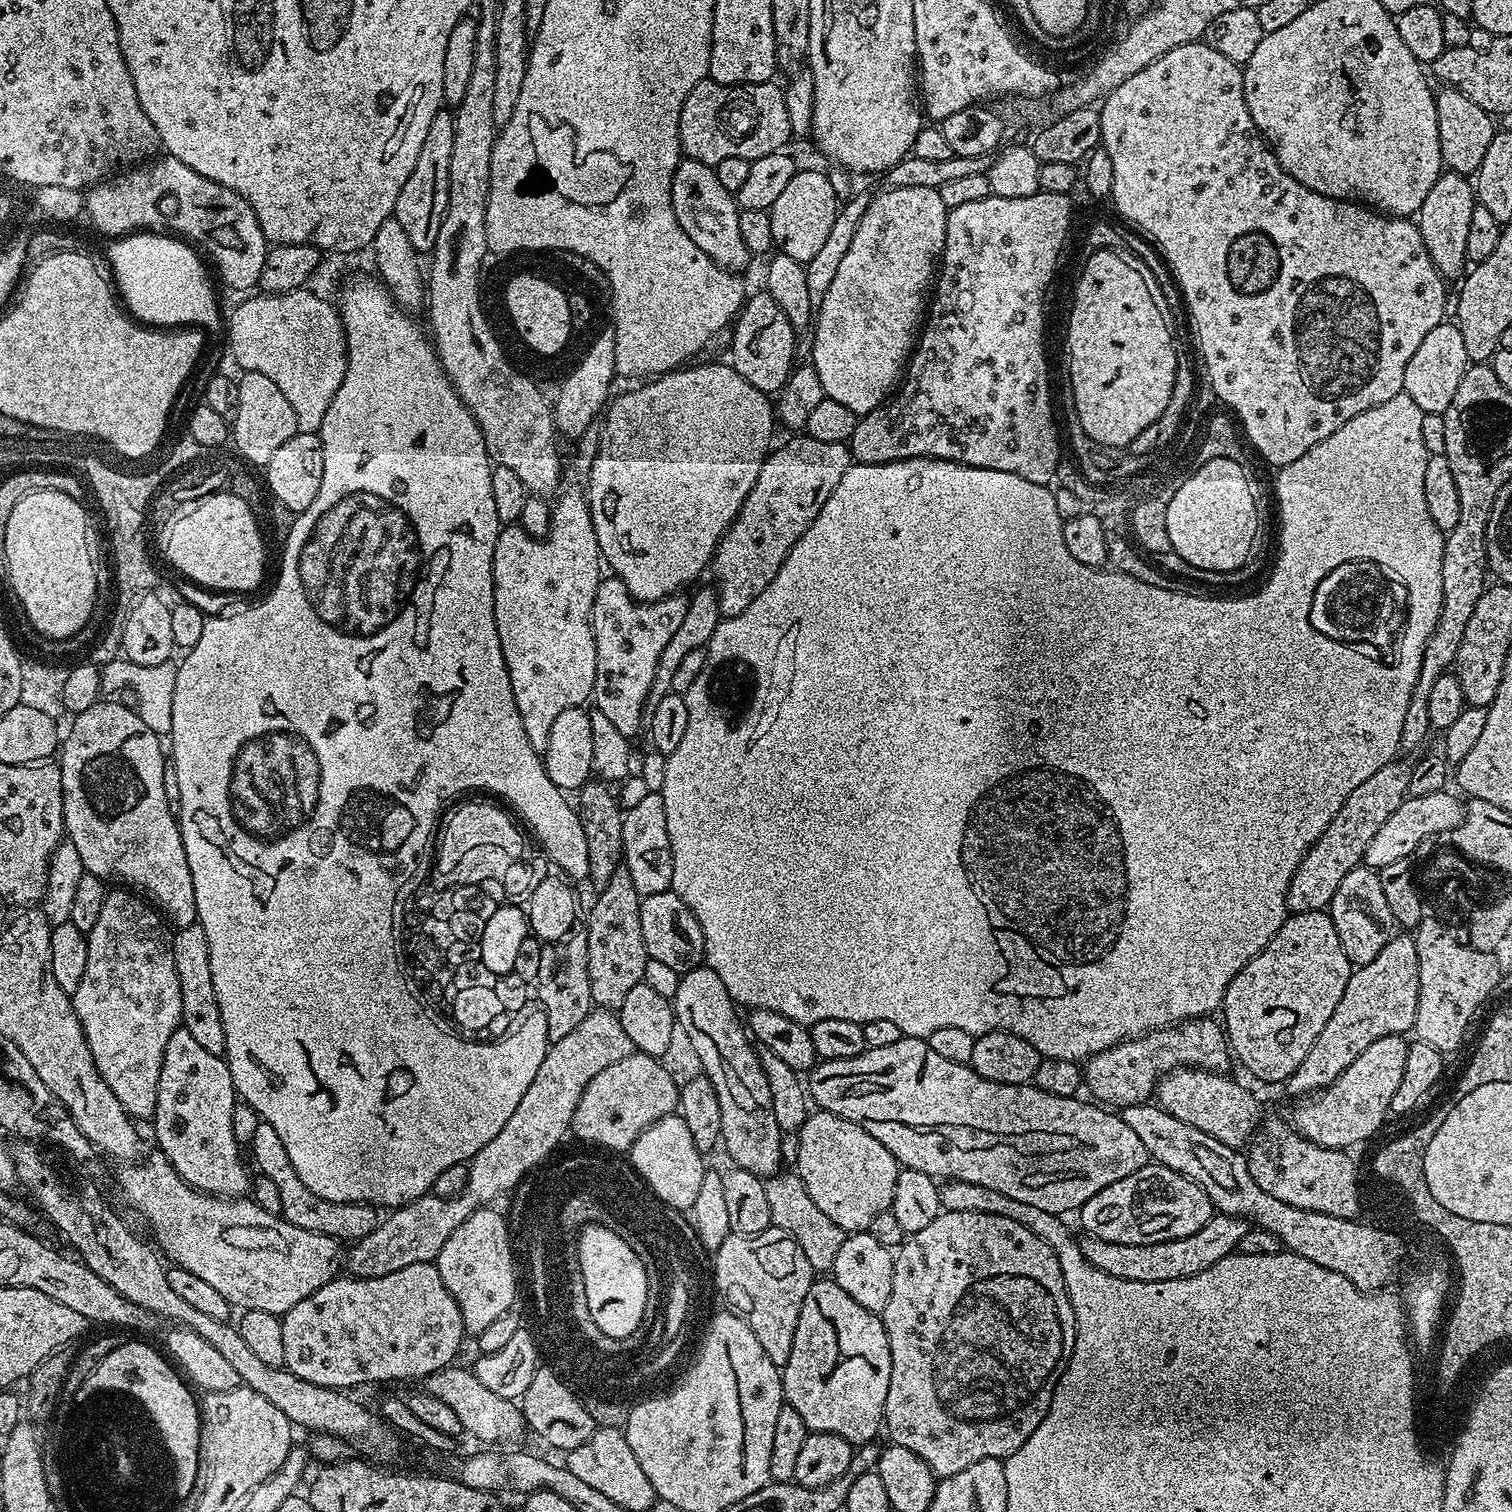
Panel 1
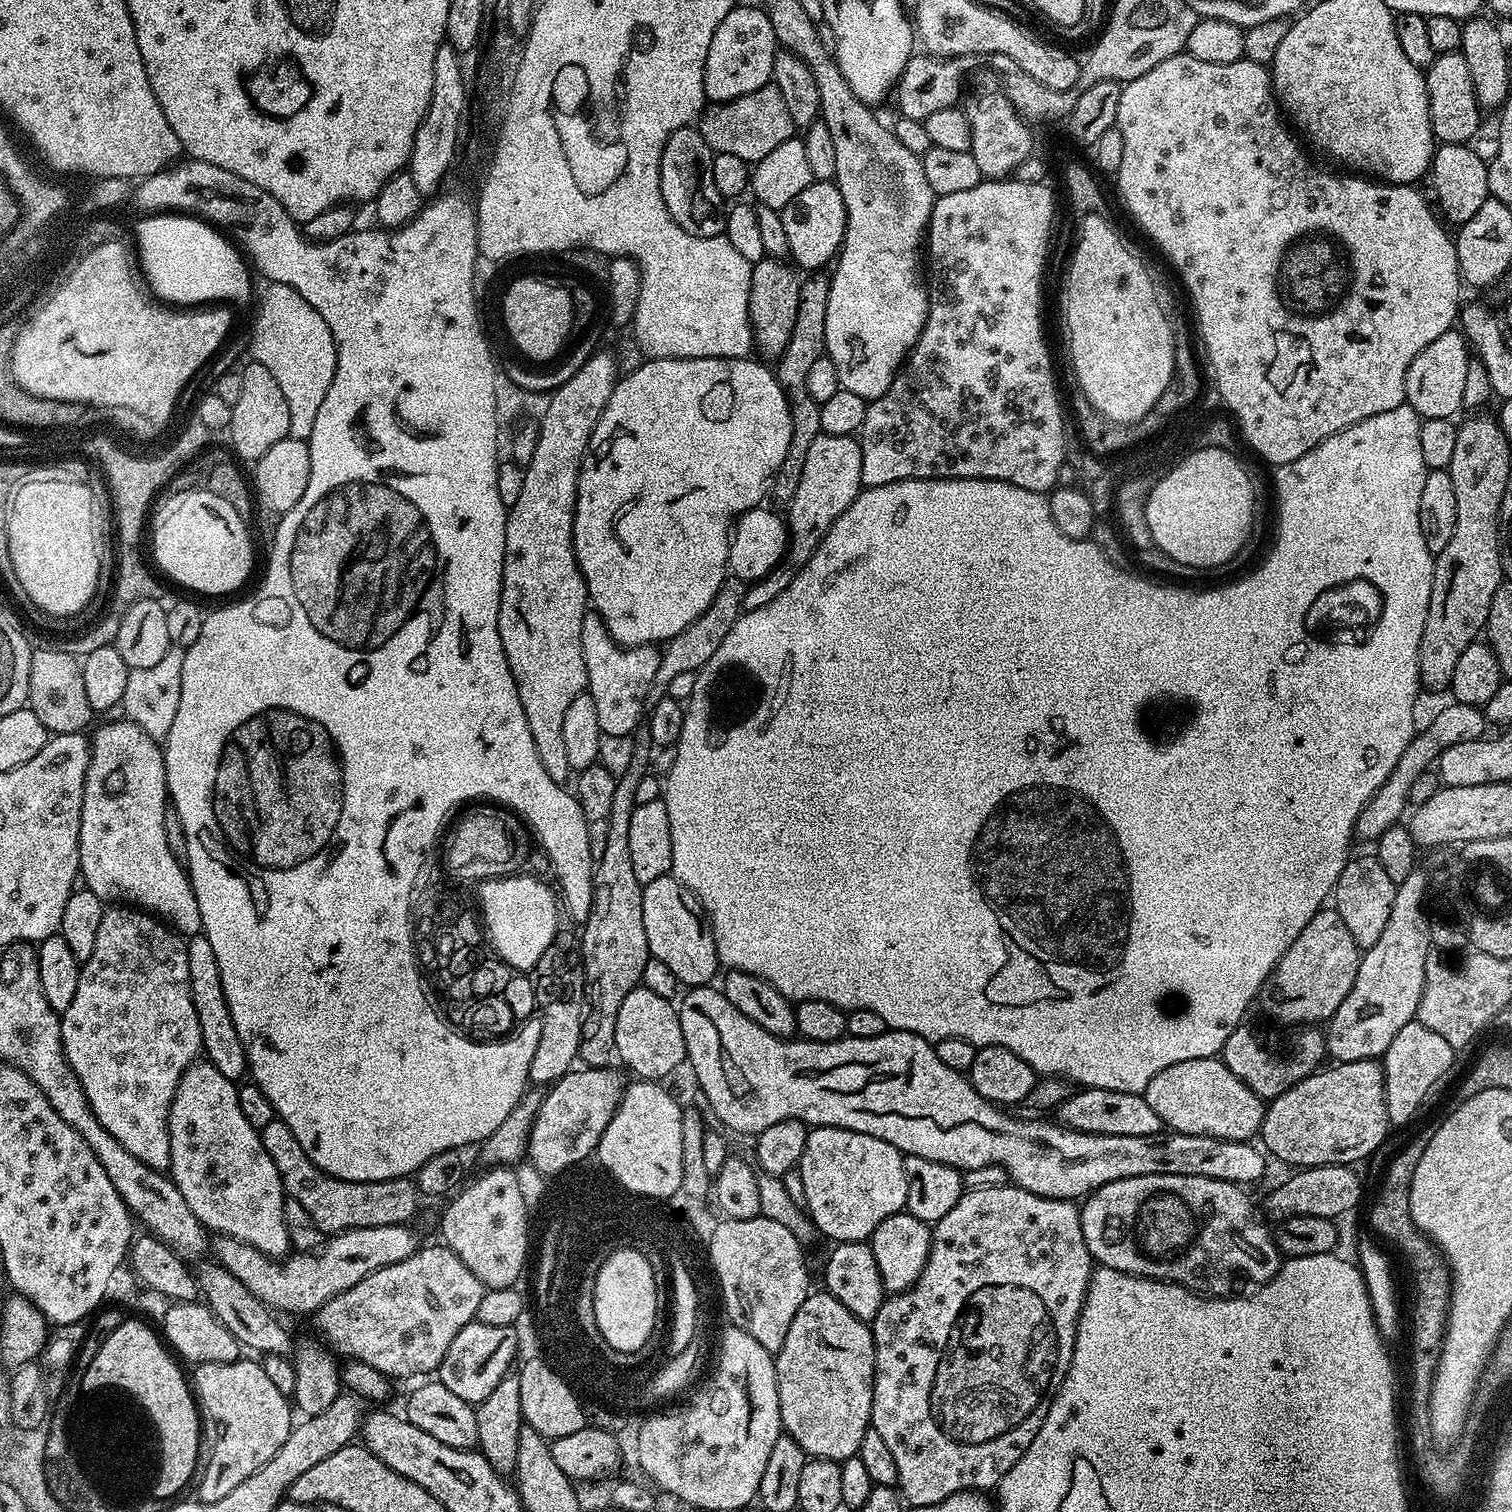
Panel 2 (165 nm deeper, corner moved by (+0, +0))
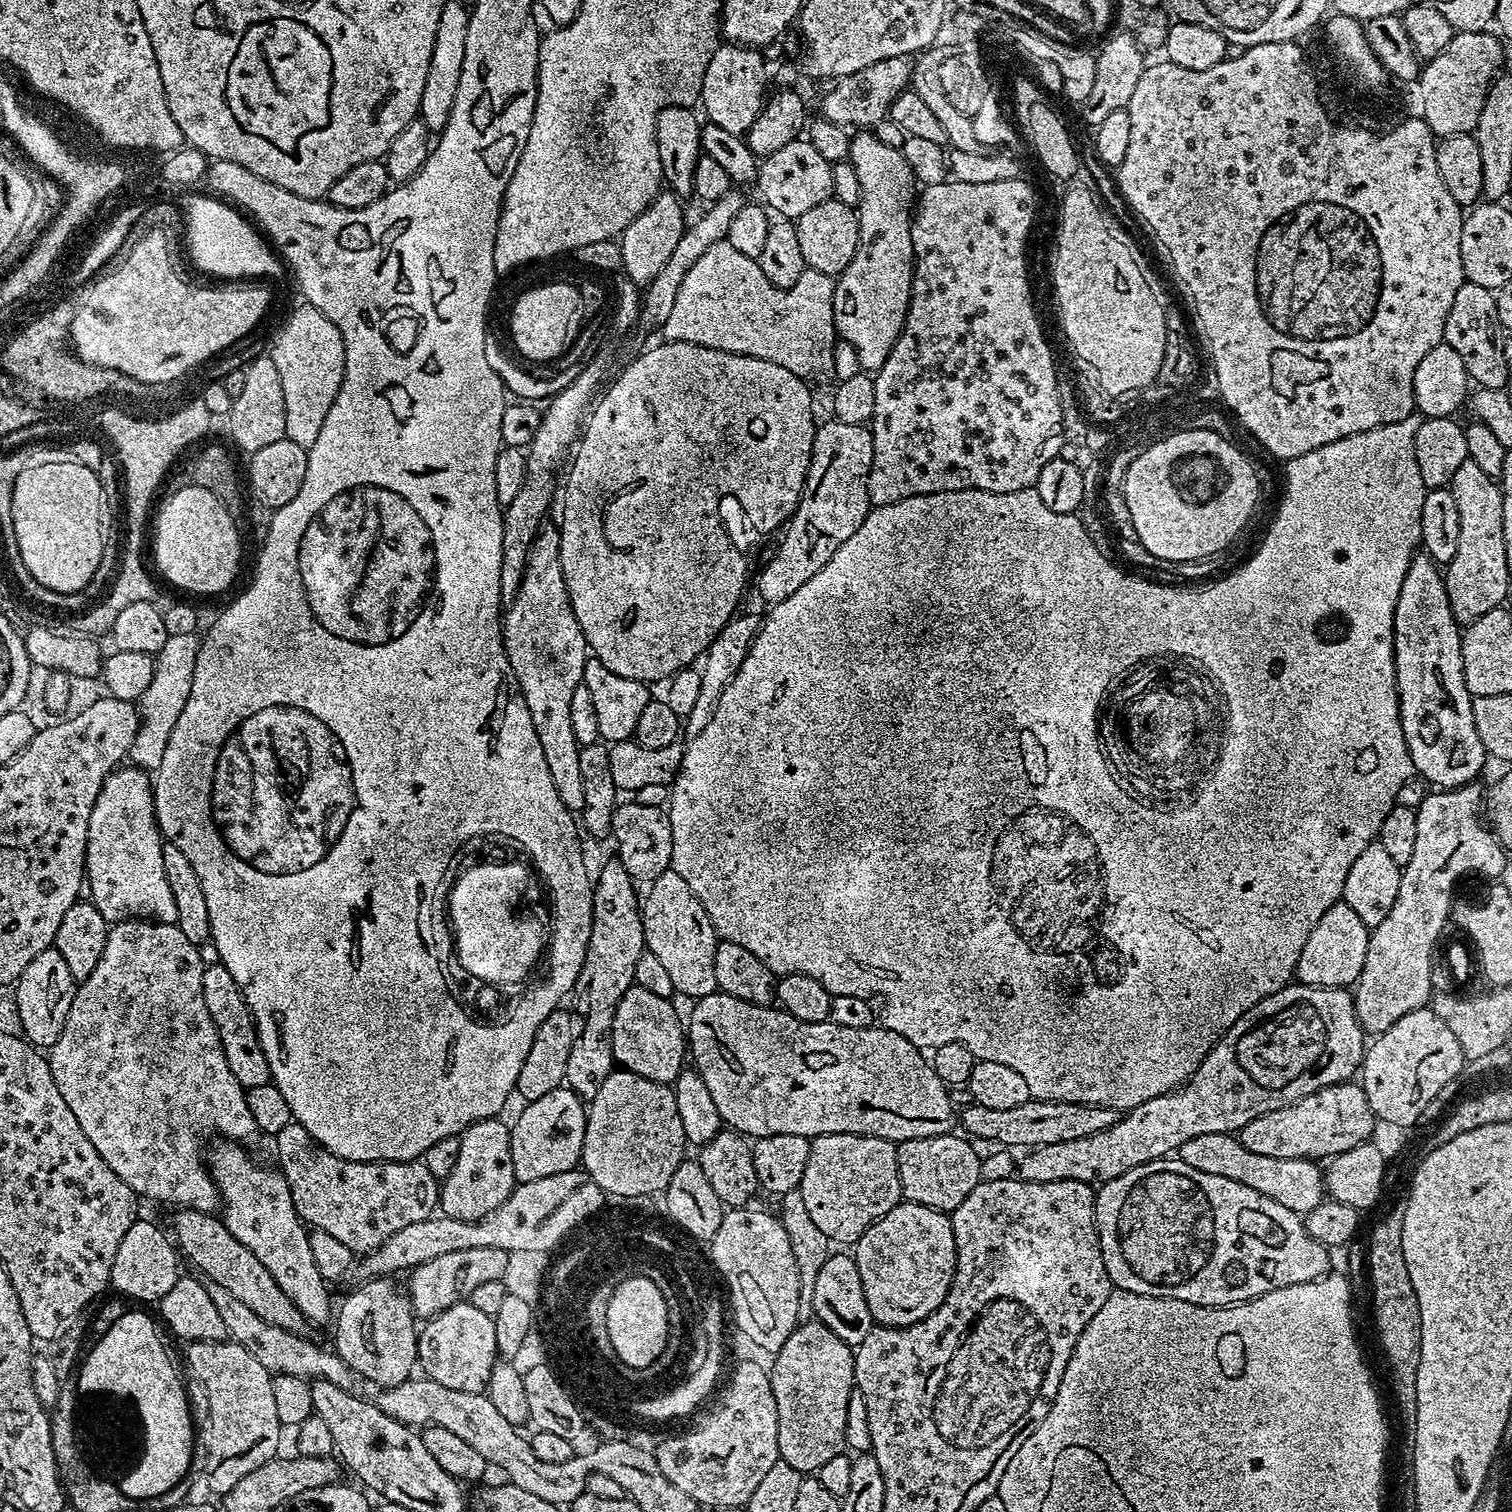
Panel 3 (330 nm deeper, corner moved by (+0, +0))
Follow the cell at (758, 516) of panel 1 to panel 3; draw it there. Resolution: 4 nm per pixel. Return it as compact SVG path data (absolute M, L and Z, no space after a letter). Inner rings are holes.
M834 418L821 423L814 434L814 446L812 447L812 461L806 474L804 489L800 495L800 501L796 512L783 529L784 541L776 552L776 560L772 560L760 573L755 573L756 592L765 600L765 605L771 606L790 598L802 582L815 580L819 572L822 572L832 562L833 556L839 553L842 542L850 538L850 534L856 533L858 526L864 524L864 520L870 514L868 503L868 471L872 465L872 430L871 427L859 424L850 426L850 422L838 422Z

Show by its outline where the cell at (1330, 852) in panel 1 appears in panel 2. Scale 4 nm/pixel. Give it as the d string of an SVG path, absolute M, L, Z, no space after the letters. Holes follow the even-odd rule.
M1448 702L1448 705L1429 722L1425 732L1420 730L1413 735L1412 741L1408 743L1402 754L1402 758L1398 758L1398 766L1394 766L1390 778L1386 778L1386 782L1382 782L1382 786L1372 795L1370 802L1366 802L1366 806L1356 823L1355 835L1359 839L1361 836L1362 839L1369 840L1369 842L1379 840L1382 834L1386 834L1386 830L1397 825L1399 820L1396 819L1400 815L1402 815L1401 817L1405 815L1404 808L1409 807L1408 795L1414 778L1418 778L1418 774L1429 771L1437 763L1438 757L1444 749L1462 742L1483 740L1487 733L1484 731L1489 731L1489 728L1490 725L1485 720L1483 711L1477 705Z

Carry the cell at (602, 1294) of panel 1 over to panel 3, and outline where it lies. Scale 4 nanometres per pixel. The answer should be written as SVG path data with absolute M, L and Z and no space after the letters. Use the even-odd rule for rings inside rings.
M627 1277L614 1290L606 1311L606 1325L611 1345L626 1366L634 1368L653 1367L656 1359L664 1355L669 1338L669 1319L666 1298L648 1277Z

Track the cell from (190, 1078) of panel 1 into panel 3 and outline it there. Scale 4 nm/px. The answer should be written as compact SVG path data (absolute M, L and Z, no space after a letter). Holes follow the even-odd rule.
M227 1138L215 1141L216 1145L206 1152L208 1172L216 1189L220 1191L222 1219L224 1224L270 1270L274 1282L282 1286L282 1291L302 1310L309 1325L324 1324L333 1319L334 1300L328 1297L330 1285L318 1274L318 1265L314 1262L314 1254L310 1251L309 1229L306 1227L294 1206L294 1198L290 1194L290 1186L283 1172L275 1167L267 1168L259 1164L243 1143Z

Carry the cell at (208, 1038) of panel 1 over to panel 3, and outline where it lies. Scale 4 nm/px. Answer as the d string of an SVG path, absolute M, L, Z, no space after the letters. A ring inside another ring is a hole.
M213 962L205 967L202 974L202 998L206 998L206 1010L210 1010L210 1018L222 1042L222 1054L226 1054L226 1066L230 1066L234 1078L238 1078L246 1090L271 1084L270 1062L266 1062L266 1054L262 1054L262 1042L258 1042L258 1030L250 1014L250 1006L246 1006L246 998L242 998L238 982L234 982L234 977L224 964Z

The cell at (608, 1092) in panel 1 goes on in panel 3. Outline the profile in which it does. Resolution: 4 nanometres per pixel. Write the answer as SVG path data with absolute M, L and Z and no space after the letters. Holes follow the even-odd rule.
M566 1086L542 1094L542 1098L529 1100L523 1105L520 1117L511 1121L510 1154L514 1158L514 1174L521 1184L534 1182L534 1178L550 1178L550 1174L562 1174L573 1171L581 1163L584 1155L584 1135L588 1125L585 1101L574 1095Z

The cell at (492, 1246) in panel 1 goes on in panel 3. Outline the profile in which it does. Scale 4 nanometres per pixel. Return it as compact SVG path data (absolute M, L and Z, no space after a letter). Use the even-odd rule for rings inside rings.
M493 1118L471 1124L460 1136L458 1163L440 1185L439 1211L455 1220L481 1220L508 1200L518 1181L510 1154L509 1125Z

